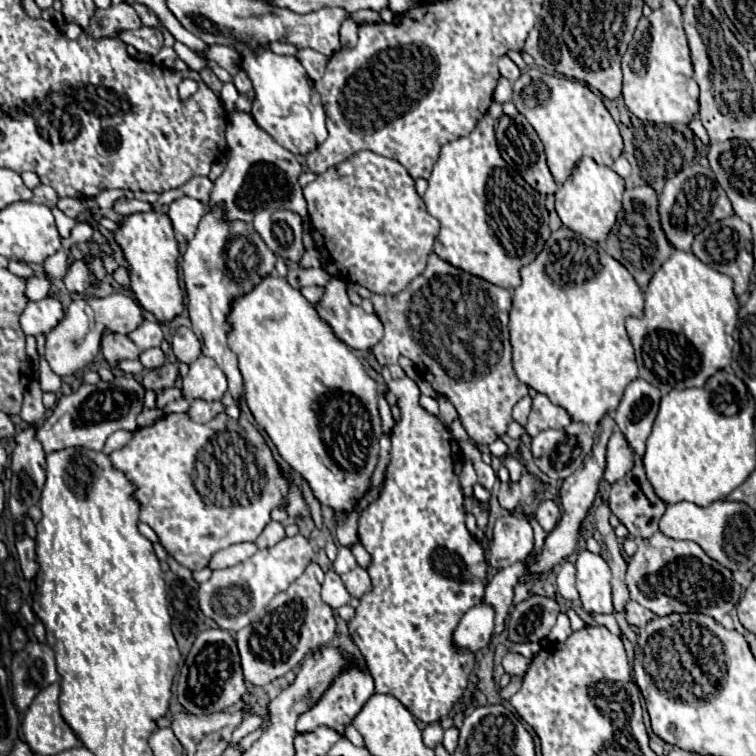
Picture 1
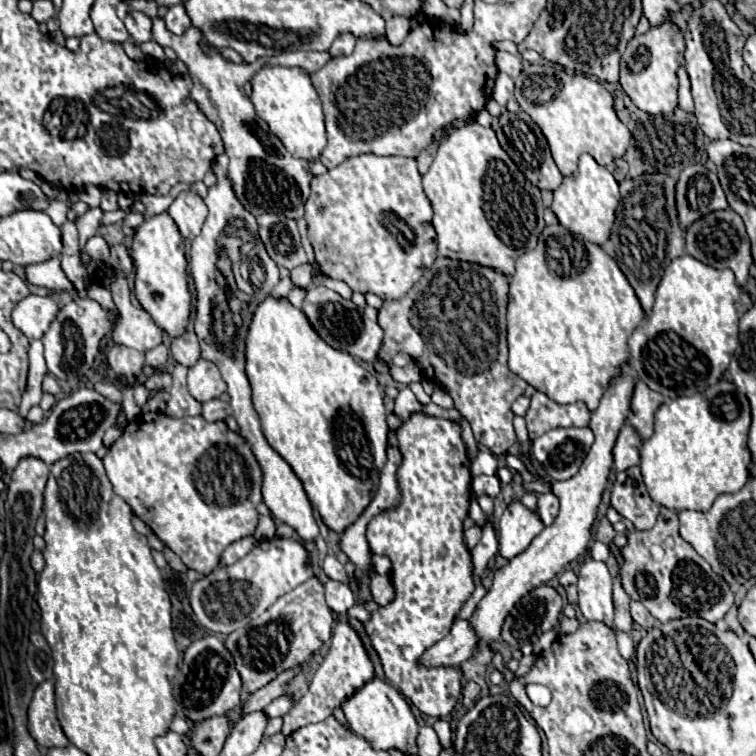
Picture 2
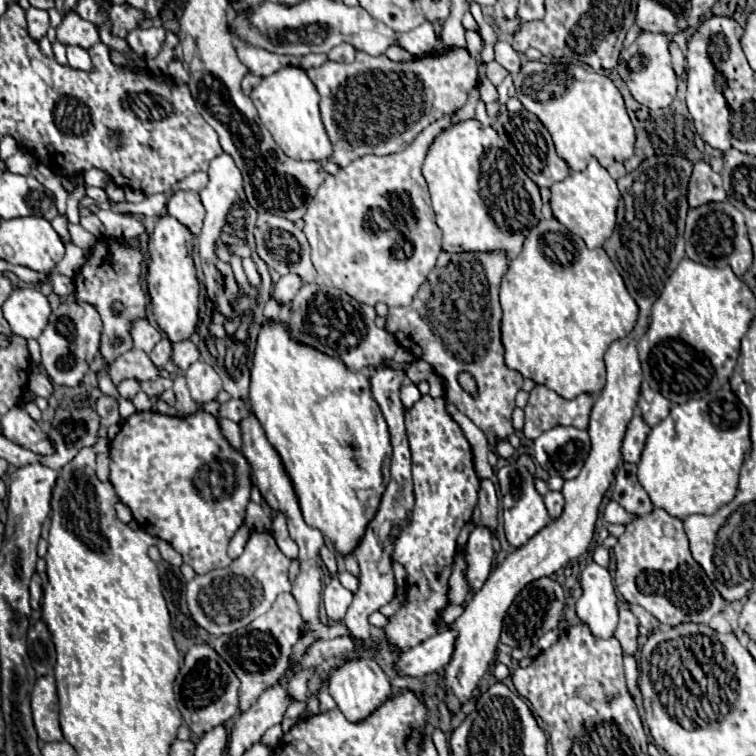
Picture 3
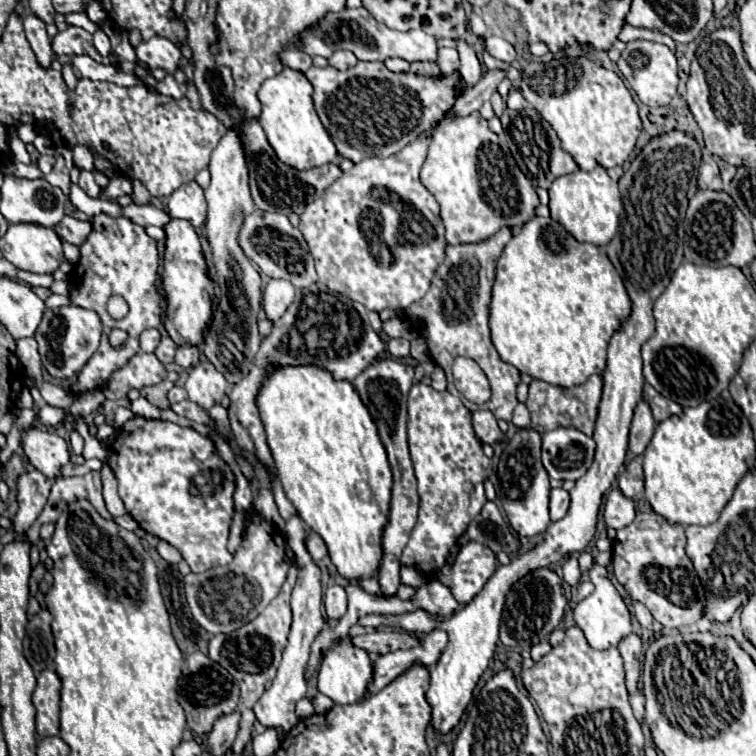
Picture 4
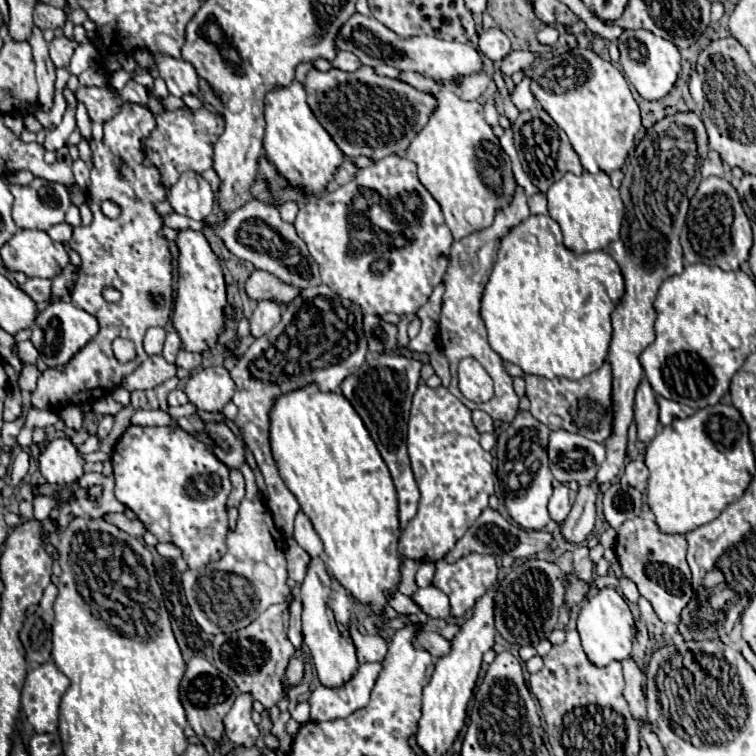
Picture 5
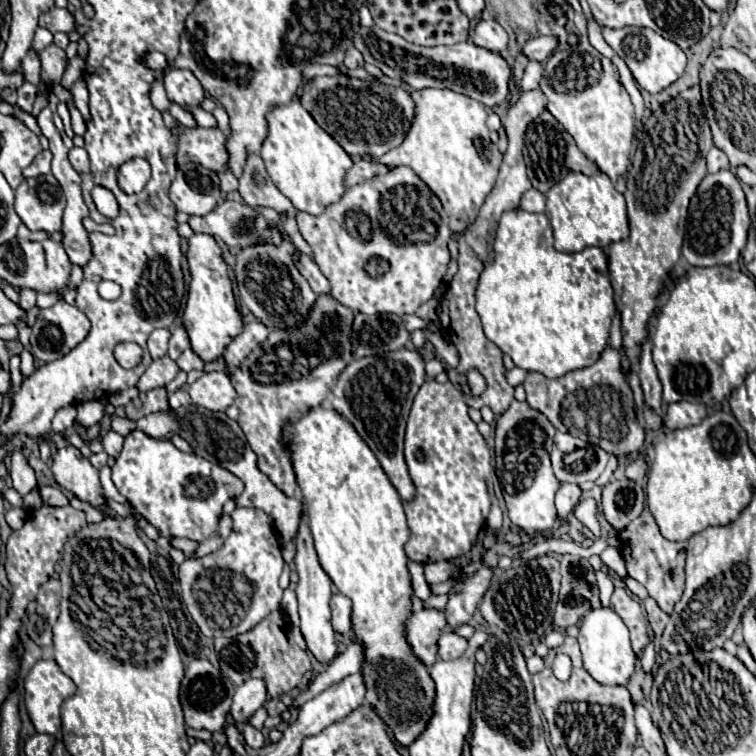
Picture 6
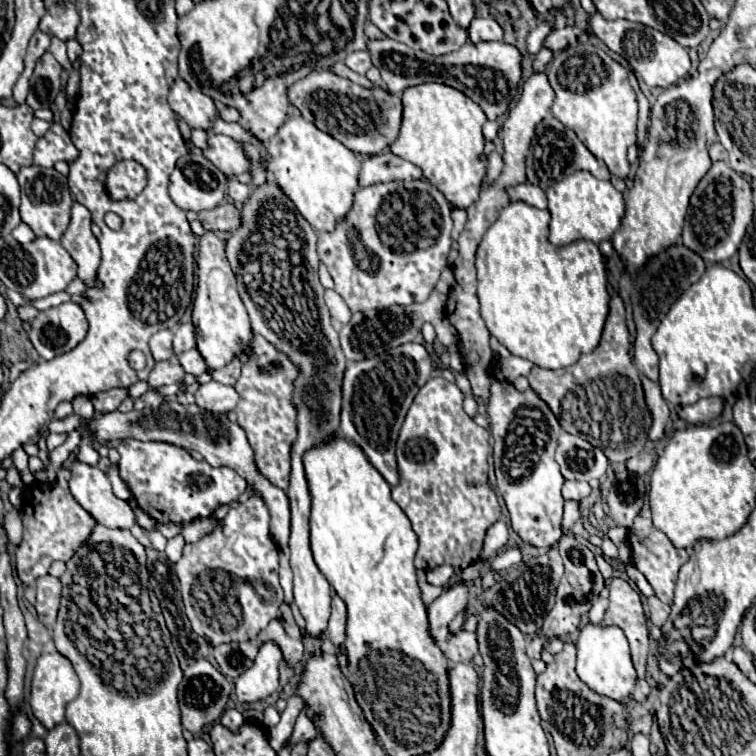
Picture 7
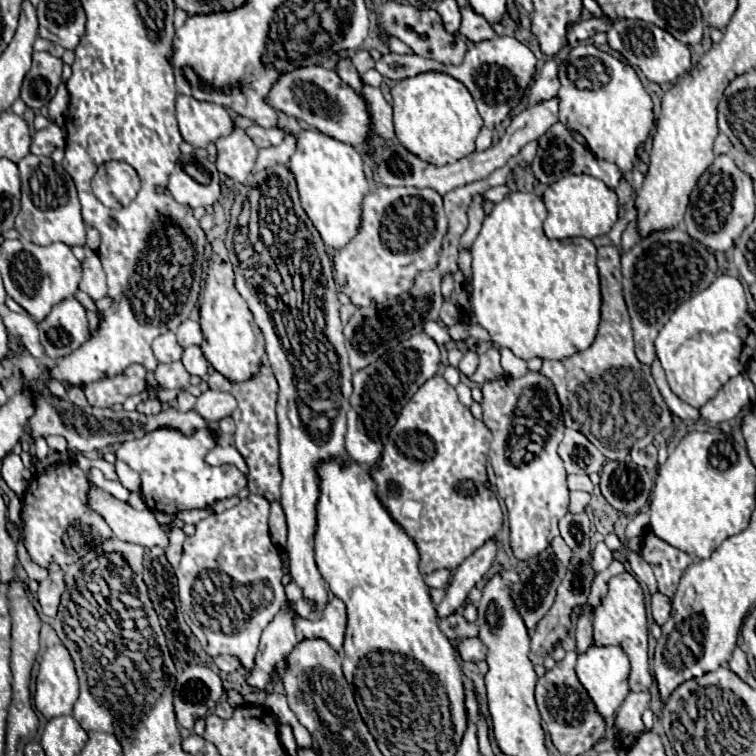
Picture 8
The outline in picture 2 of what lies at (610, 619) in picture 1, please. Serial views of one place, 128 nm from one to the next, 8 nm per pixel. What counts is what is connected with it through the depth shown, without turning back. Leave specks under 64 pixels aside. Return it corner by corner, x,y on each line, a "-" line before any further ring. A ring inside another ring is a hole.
616,630
616,638
618,638
618,650
620,650
620,654
626,658
626,660
630,660
632,656
634,656
634,644
632,644
632,638
626,634
626,632
622,632
622,630

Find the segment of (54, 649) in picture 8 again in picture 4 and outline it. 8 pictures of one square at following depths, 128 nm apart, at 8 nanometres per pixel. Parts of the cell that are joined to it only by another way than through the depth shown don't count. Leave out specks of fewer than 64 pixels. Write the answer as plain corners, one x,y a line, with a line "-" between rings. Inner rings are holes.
44,670
38,676
36,690
32,694
36,706
36,732
38,736
60,734
60,678
52,670

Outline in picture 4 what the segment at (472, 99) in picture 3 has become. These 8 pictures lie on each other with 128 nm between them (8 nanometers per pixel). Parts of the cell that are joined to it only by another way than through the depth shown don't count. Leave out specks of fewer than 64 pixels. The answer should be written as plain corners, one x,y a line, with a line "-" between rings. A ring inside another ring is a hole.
462,38
456,40
456,50
460,54
460,74
462,74
462,78
466,80
468,86
476,86
482,78
482,68
480,68
476,52

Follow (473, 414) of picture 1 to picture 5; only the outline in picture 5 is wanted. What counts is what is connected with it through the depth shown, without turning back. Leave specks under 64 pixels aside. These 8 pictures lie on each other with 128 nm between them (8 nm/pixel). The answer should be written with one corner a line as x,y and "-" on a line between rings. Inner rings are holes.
518,188
516,198
508,206
508,210
500,210
500,214
496,214
492,226
488,226
488,228
484,228
484,230
480,230
476,234
470,234
470,236
466,236
466,238
452,244
450,264
448,264
448,270
446,270
444,280
442,280
446,290
444,290
444,296
442,296
442,310
440,310
440,334
444,338
444,348
442,350
444,350
444,354
446,354
448,362
450,362
450,372
452,372
452,382
450,382
448,390
460,402
464,402
470,410
480,408
480,410
488,412
494,420
502,420
502,422
512,422
516,418
516,414
518,414
518,396
516,396
516,392
512,388
512,376
502,366
502,358
488,346
484,320
480,318
480,298
482,298
484,286
488,282
490,270
494,266
494,258
496,258
498,246
500,246
500,240
528,216
530,216
530,210
528,210
528,204
526,204
524,190
-
466,356
476,358
486,368
486,372
490,374
490,378
496,384
494,386
494,398
490,402
486,402
486,404
474,404
474,402
466,400
462,396
462,392
458,390
456,366

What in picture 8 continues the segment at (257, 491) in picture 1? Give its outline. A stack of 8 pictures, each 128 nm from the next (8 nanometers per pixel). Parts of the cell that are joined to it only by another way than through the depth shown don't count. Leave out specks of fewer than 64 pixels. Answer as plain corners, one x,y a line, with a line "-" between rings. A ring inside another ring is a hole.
160,428
140,440
120,444
116,458
140,474
142,498
150,510
176,514
182,510
212,506
218,500
236,496
246,486
246,478
236,466
224,464
214,468
204,462
204,454
214,446
216,440
208,430
198,430
192,438
188,438
178,430

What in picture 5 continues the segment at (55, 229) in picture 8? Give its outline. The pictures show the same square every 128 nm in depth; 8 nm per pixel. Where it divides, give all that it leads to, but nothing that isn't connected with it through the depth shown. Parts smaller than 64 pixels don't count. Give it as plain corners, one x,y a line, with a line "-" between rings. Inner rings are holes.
34,178
28,186
10,184
10,192
14,196
12,220
18,228
48,230
64,222
64,214
70,206
70,196
64,186

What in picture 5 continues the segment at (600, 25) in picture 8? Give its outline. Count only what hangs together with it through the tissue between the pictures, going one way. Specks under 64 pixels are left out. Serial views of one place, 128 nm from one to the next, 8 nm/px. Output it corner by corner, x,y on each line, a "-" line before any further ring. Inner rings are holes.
526,50
510,52
510,54
502,60
500,70
502,70
504,76
512,76
512,74
518,72
518,70
524,70
524,72
526,72
526,70
532,66
534,60
536,60
536,54
532,54
532,52
526,52

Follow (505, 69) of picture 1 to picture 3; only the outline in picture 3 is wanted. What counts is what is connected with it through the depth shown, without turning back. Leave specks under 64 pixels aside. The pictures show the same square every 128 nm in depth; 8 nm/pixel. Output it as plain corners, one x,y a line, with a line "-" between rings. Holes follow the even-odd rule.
506,40
496,44
496,62
502,64
510,74
518,74
520,70
520,54

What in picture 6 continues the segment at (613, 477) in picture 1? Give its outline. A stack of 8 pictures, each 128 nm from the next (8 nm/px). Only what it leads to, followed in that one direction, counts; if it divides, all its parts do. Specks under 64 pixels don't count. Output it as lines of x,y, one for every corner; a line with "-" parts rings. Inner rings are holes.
646,340
646,342
642,344
638,376
640,376
642,390
644,390
644,402
646,402
646,406
660,414
660,412
662,412
662,408
660,408
660,406
662,406
662,386
660,386
660,380
658,380
654,362
652,362
650,348
652,348
652,344
650,344
650,340

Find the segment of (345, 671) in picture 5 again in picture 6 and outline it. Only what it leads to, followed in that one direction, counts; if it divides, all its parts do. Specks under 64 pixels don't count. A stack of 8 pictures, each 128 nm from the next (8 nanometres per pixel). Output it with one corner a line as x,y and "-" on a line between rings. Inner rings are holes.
306,514
302,518
298,536
296,536
296,572
300,576
298,586
296,586
296,594
298,594
298,612
300,612
300,630
304,634
304,640
308,644
308,650
314,654
314,658
320,664
330,664
336,656
338,656
338,644
336,644
336,632
330,624
330,596
332,596
332,580
330,576
322,570
320,562
318,562
318,554
314,550
314,542
312,542
312,534
306,522

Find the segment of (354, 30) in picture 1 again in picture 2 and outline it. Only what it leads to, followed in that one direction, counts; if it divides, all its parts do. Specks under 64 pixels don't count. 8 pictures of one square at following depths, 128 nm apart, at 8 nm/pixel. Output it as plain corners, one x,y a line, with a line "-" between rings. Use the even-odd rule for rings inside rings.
340,34
336,40
334,40
334,44
330,46
330,54
332,56
348,56
348,54
352,54
354,52
354,46
356,46
356,38
352,36
352,34

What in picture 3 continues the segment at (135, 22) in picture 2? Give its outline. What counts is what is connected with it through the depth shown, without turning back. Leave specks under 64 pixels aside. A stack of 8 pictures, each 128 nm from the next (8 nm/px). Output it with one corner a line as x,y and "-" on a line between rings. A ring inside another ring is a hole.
134,28
128,32
126,36
126,42
130,44
130,48
142,56
142,58
154,58
160,48
162,48
162,42
166,38
166,30
164,28

